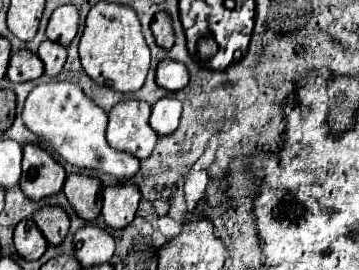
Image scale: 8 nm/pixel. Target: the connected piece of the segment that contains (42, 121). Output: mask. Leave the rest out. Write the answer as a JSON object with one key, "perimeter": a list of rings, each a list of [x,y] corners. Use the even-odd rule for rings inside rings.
{"perimeter":[[[51,80],[37,84],[25,100],[23,122],[39,138],[47,140],[53,146],[53,150],[73,166],[109,172],[119,180],[129,180],[139,170],[139,160],[133,154],[109,146],[105,138],[107,128],[105,110],[99,108],[89,96],[85,96],[85,92],[73,82]]]}

